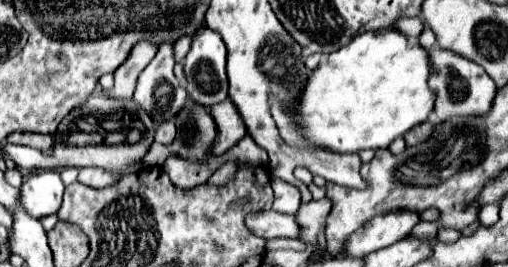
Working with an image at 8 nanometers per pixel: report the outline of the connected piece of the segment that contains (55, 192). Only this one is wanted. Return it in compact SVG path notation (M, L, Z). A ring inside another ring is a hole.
M46 169L30 175L20 187L20 205L32 217L44 217L60 209L64 183L58 171Z

